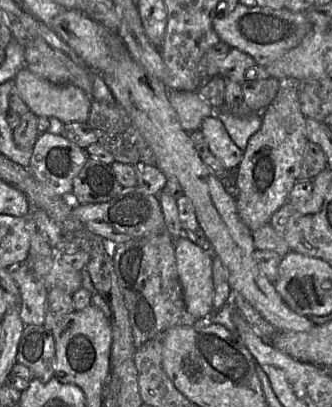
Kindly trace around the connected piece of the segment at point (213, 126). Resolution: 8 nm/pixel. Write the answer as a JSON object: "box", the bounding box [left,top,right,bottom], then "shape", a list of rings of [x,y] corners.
{"box":[200,114,244,176],"shape":[[[215,114],[204,118],[200,130],[212,154],[228,170],[236,171],[237,176],[237,168],[243,160],[244,152],[233,142],[220,119]]]}

